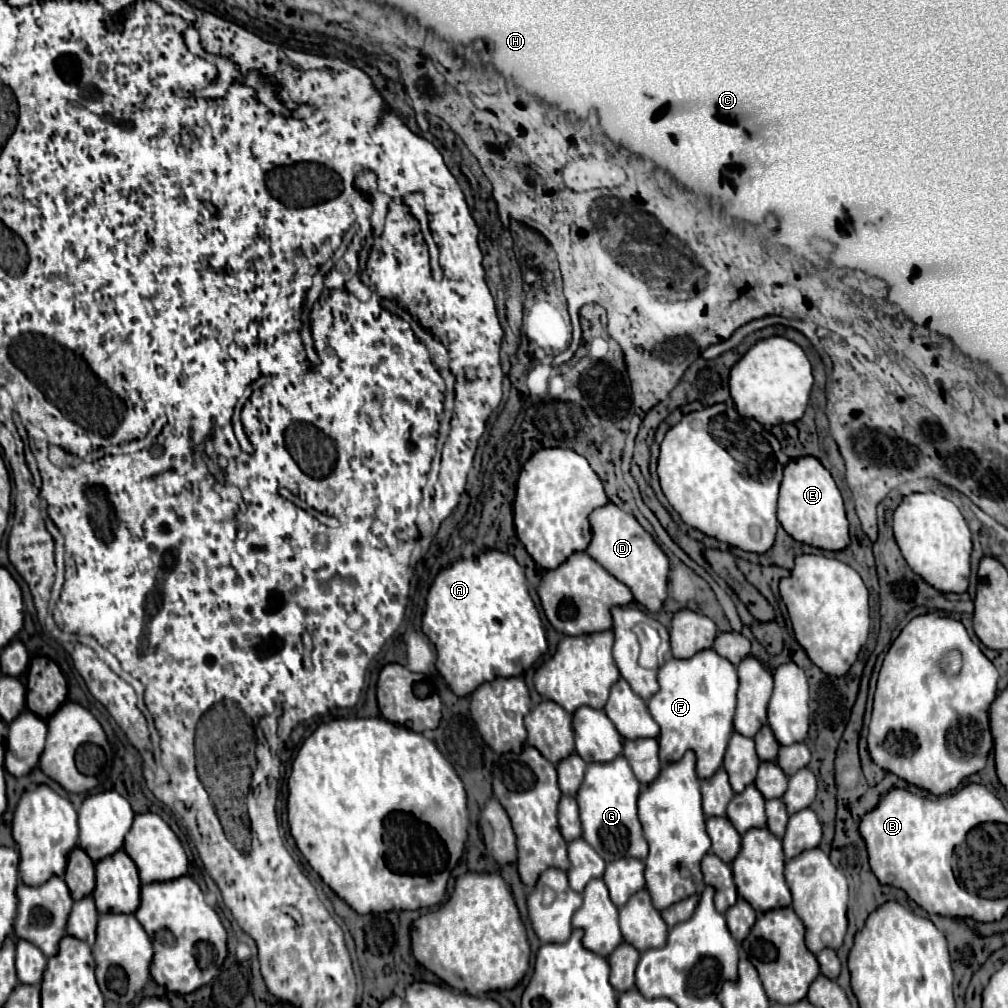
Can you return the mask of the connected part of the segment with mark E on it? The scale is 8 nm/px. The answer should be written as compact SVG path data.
M813 456L795 458L785 464L777 518L785 532L797 542L805 542L821 550L843 550L849 544L849 522L841 492L831 474Z

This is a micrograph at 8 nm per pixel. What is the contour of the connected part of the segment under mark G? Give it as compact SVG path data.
M619 754L615 760L607 764L589 764L587 776L583 780L583 788L577 792L579 812L581 812L581 828L583 840L603 856L603 860L613 862L625 856L633 856L639 860L647 858L647 840L643 836L639 818L637 818L637 796L641 784L635 778L627 758Z

